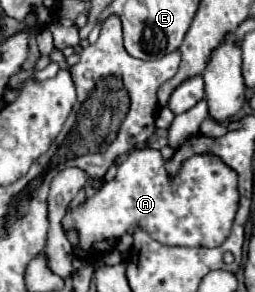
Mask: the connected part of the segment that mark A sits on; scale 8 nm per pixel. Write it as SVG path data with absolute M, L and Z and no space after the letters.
M135 148L119 164L117 176L63 218L63 228L79 230L79 244L89 258L113 250L125 232L143 226L157 242L169 246L219 246L231 232L239 206L237 176L219 158L200 154L183 162L174 178L169 178L155 148Z

